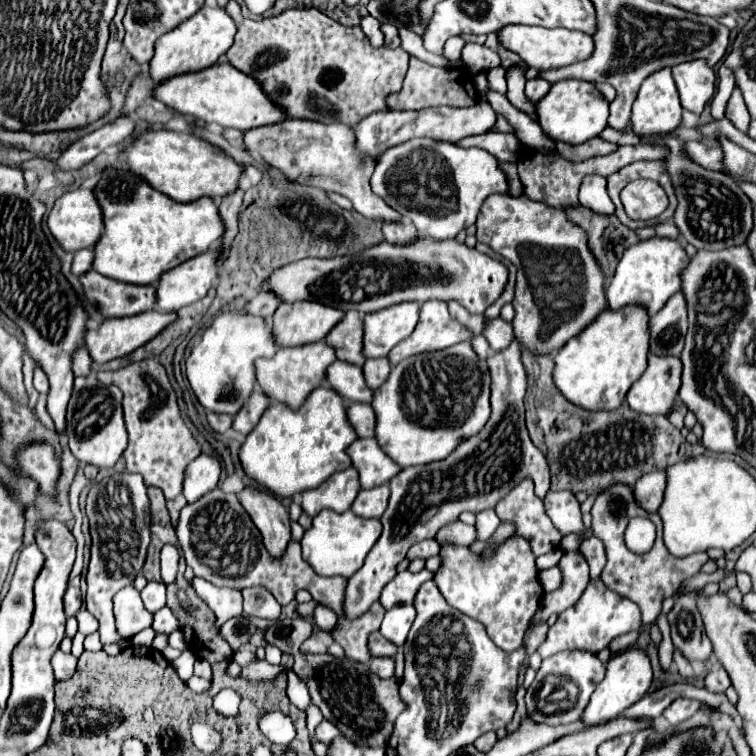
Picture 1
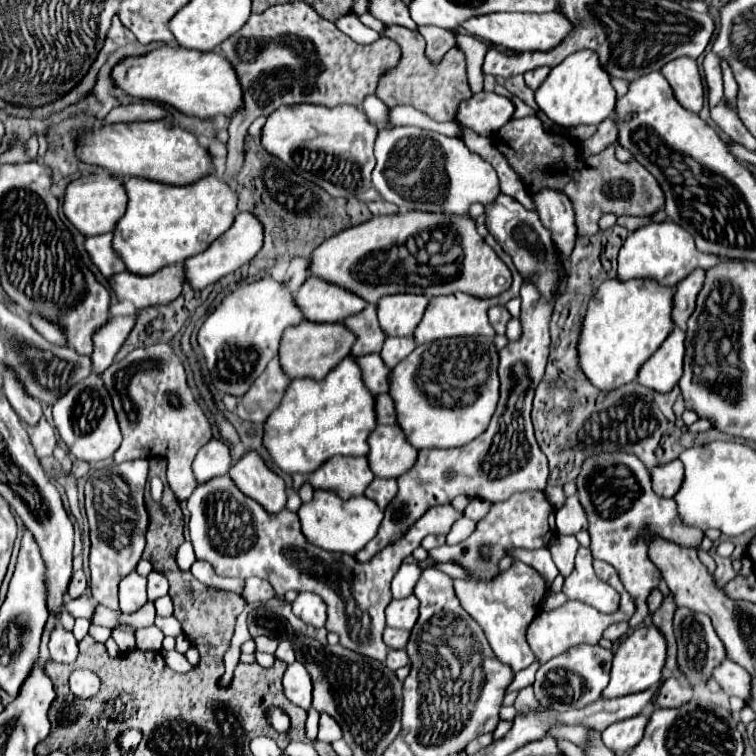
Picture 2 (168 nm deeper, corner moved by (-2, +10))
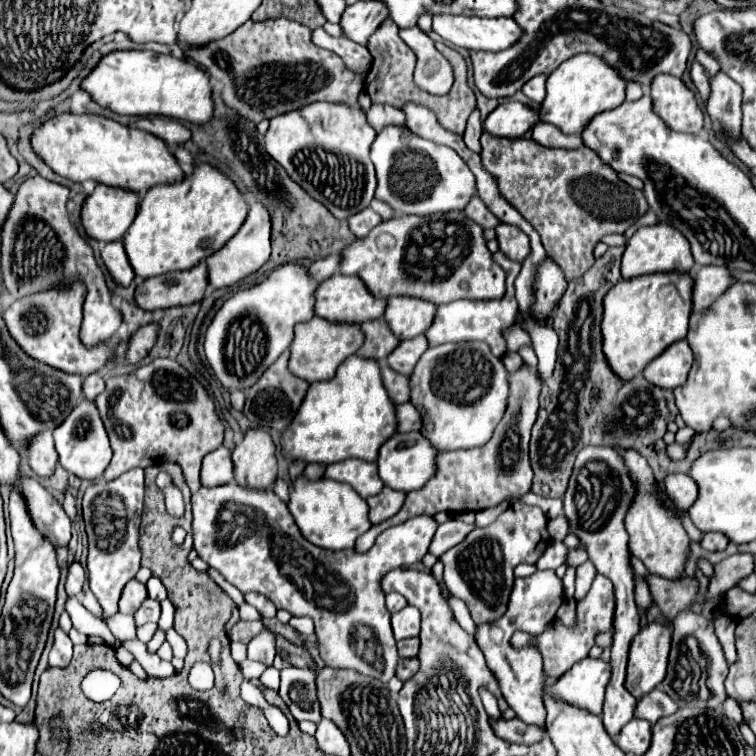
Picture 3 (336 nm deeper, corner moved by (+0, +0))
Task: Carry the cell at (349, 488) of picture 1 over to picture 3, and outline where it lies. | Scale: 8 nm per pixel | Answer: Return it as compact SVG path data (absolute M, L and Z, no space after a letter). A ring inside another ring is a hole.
M348 458L344 462L336 462L326 468L324 478L332 478L338 482L350 484L362 498L374 496L382 490L382 480L378 478L376 464L374 462L364 462L356 458Z

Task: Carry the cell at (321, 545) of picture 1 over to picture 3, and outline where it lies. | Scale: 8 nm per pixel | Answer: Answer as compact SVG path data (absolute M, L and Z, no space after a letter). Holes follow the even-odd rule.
M298 476L298 480L294 482L294 488L290 490L288 510L292 512L304 538L324 550L338 552L338 550L354 548L356 540L364 532L368 532L372 526L372 522L368 518L366 500L356 496L352 486L348 486L344 482L326 480L326 478L318 478L314 482L310 482L304 476Z

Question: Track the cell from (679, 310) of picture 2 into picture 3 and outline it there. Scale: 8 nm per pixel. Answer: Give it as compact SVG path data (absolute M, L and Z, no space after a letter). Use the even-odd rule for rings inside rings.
M698 266L692 278L692 312L702 312L708 308L716 296L720 296L734 282L726 266Z

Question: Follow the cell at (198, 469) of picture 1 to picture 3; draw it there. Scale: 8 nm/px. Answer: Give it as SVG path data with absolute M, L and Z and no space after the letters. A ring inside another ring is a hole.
M220 446L204 456L202 470L200 470L202 486L222 486L232 480L234 474L232 474L232 460L228 448Z

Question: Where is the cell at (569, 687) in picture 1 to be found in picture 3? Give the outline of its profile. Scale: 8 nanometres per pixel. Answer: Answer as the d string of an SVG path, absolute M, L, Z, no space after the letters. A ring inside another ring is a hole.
M584 658L552 684L552 696L560 696L570 704L580 704L592 714L602 712L604 690L610 680L610 664L600 658Z

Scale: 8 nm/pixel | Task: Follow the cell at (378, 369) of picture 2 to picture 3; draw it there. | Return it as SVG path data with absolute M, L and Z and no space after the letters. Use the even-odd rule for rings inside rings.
M380 362L380 372L382 372L382 382L386 386L388 396L392 398L394 404L404 404L404 400L410 400L410 386L408 386L408 376L402 376L388 368L386 362Z

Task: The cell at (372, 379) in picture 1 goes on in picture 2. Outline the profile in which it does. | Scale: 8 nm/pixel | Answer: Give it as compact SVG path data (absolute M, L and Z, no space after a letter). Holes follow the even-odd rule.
M402 336L402 338L388 338L384 342L384 348L380 352L382 360L386 362L388 368L394 368L402 358L406 358L406 354L410 354L410 350L414 350L416 342L412 336Z

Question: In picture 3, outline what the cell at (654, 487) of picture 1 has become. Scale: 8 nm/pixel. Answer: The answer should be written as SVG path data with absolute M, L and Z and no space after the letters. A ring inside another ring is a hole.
M688 474L668 476L664 480L664 488L666 488L666 494L670 496L670 500L682 510L688 510L698 496L698 486Z

